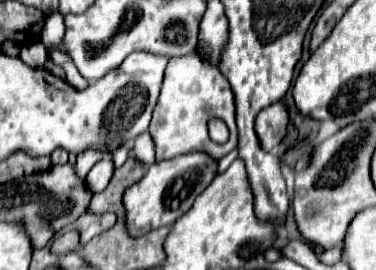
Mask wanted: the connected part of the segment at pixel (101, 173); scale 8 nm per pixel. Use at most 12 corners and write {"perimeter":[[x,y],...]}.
{"perimeter":[[110,159],[98,161],[86,175],[92,195],[104,191],[114,165]]}

